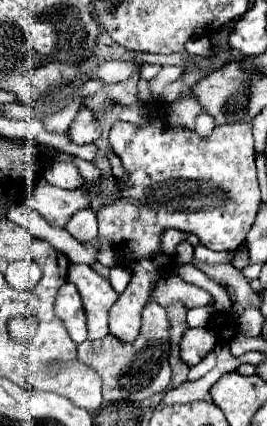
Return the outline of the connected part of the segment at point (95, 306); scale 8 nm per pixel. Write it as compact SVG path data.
M71 265L67 273L67 281L79 289L83 309L87 315L89 339L101 339L107 331L107 313L111 305L117 301L117 293L109 285L109 279L97 275L91 267Z

